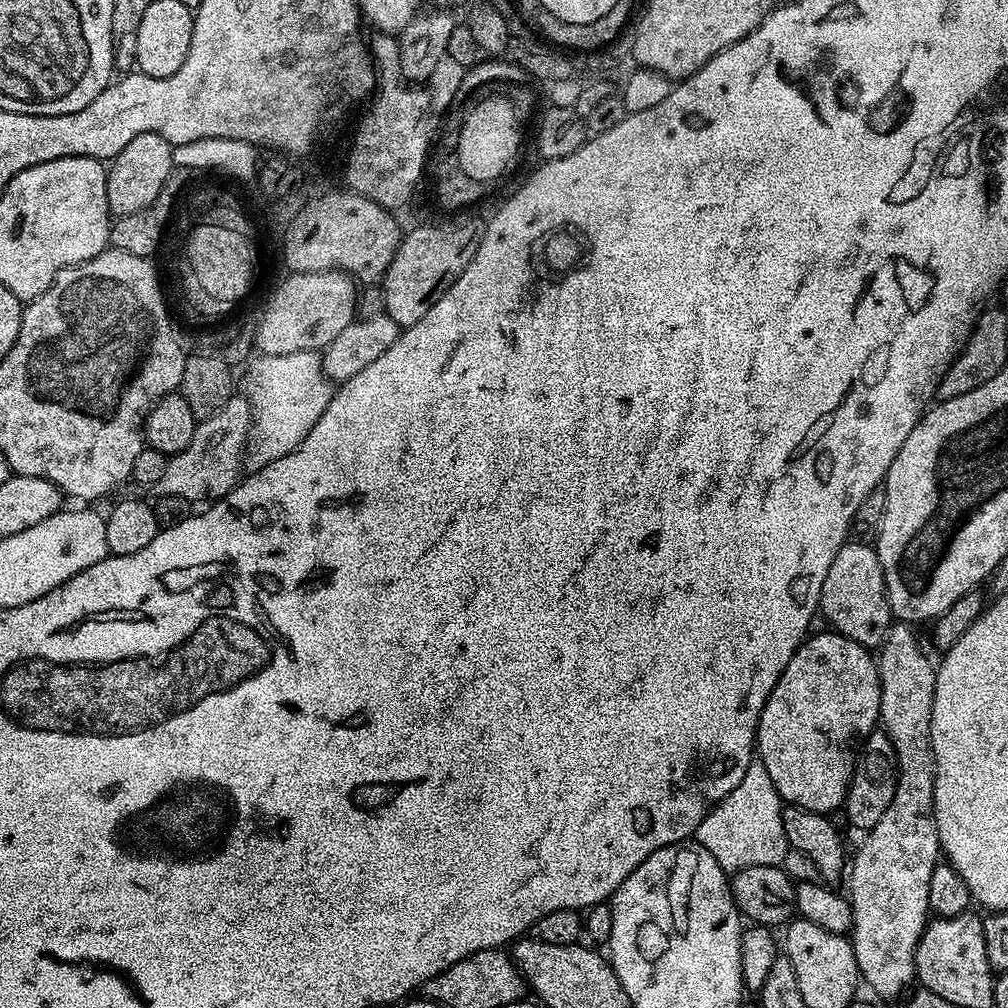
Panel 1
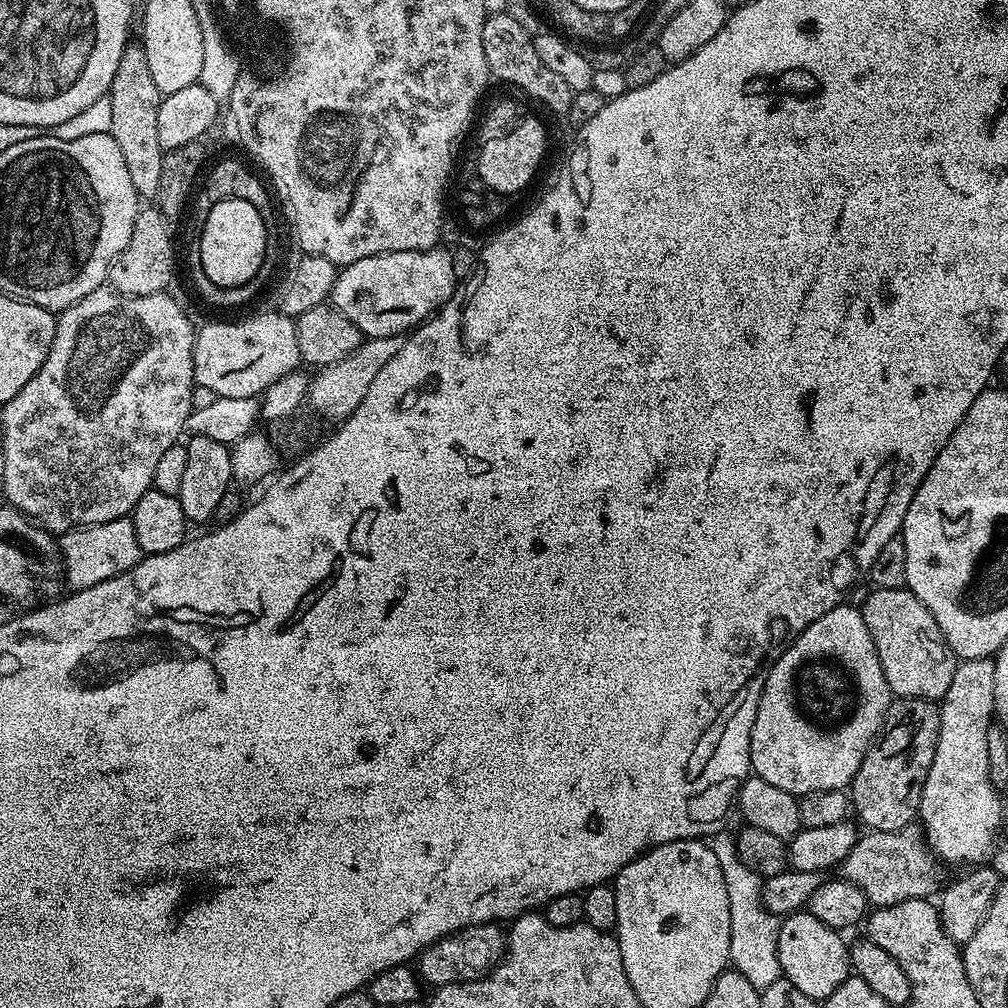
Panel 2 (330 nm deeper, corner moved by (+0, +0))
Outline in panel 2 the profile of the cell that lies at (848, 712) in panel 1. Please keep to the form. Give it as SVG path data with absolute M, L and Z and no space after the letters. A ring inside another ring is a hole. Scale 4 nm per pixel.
M841 602L810 622L769 670L750 734L751 771L797 798L818 790L847 789L873 738L880 733L893 700L886 674L882 674L882 662L878 662L878 650L874 650L874 638L866 630L863 611Z

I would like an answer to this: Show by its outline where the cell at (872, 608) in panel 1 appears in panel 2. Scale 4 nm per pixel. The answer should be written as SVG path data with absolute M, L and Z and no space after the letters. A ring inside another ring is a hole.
M873 587L863 609L866 630L870 630L870 638L874 638L874 650L878 650L878 662L882 662L882 674L886 674L886 682L893 697L910 700L943 700L946 690L950 690L950 678L954 678L954 670L958 663L956 655L950 651L944 640L942 630L938 630L938 622L934 622L934 614L922 606L920 599L903 588Z

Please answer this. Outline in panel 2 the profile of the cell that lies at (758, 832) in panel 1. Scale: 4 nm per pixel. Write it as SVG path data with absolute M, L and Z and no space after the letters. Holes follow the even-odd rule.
M725 830L711 837L710 846L722 866L722 878L726 878L726 898L730 898L730 954L731 967L749 979L755 988L763 990L782 979L778 962L778 934L781 917L775 916L760 903L762 878L742 858L738 858L736 842L731 831Z

